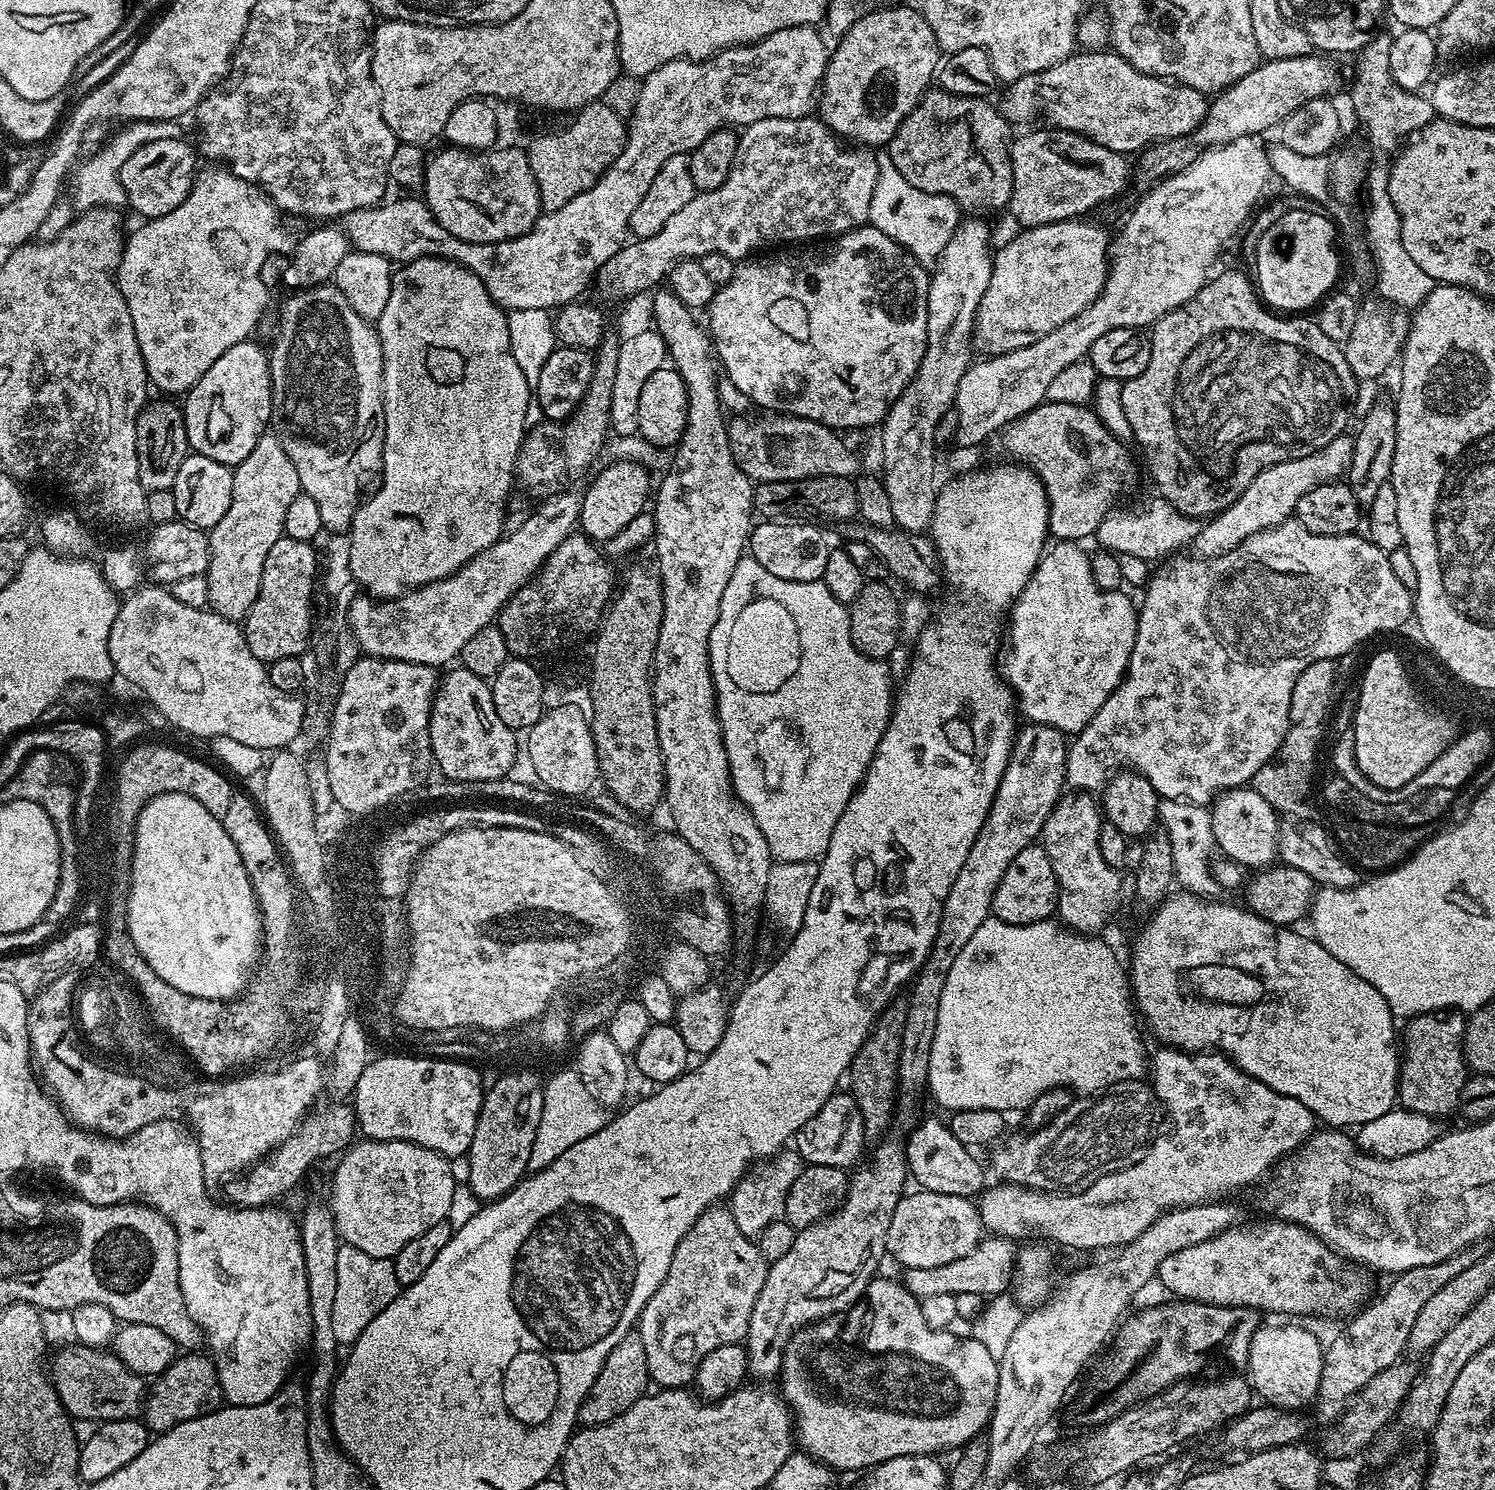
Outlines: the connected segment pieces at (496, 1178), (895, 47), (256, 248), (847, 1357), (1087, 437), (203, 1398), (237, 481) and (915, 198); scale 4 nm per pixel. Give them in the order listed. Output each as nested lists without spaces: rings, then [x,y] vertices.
[[[518,1070],[505,1071],[505,1076],[487,1085],[478,1126],[474,1126],[474,1142],[468,1147],[466,1184],[480,1202],[499,1200],[524,1179],[529,1171],[530,1150],[540,1131],[545,1081],[536,1072],[514,1071]]]
[[[912,8],[865,11],[858,22],[854,22],[854,26],[850,26],[850,30],[835,41],[836,48],[834,44],[831,49],[824,79],[818,89],[818,116],[830,131],[849,145],[869,150],[879,149],[879,144],[880,147],[888,145],[900,123],[908,117],[910,110],[914,110],[921,96],[929,91],[937,75],[942,64],[940,43],[934,38],[934,30],[930,30],[924,13]]]
[[[208,167],[212,168],[206,169],[205,172],[203,169],[193,180],[190,194],[186,198],[186,202],[182,202],[182,206],[178,206],[178,210],[170,210],[170,214],[141,223],[141,228],[133,236],[131,233],[127,237],[124,253],[116,271],[116,284],[120,288],[122,298],[126,298],[130,322],[134,322],[134,334],[138,338],[138,346],[148,371],[151,387],[153,389],[161,388],[164,391],[161,393],[164,394],[172,394],[168,392],[187,394],[196,385],[198,378],[202,378],[202,374],[206,374],[206,370],[210,370],[210,366],[214,366],[214,362],[218,362],[218,358],[222,358],[222,354],[226,354],[226,350],[230,350],[230,346],[247,340],[253,335],[252,331],[259,326],[260,319],[263,318],[264,311],[268,308],[268,288],[264,285],[263,278],[260,277],[260,271],[263,270],[264,263],[275,252],[285,251],[284,253],[287,253],[294,244],[293,237],[288,237],[287,230],[280,225],[282,216],[276,205],[256,185],[249,180],[243,180],[241,176],[236,175],[227,167]]]
[[[874,1278],[869,1282],[868,1288],[864,1291],[864,1295],[848,1309],[846,1315],[843,1317],[844,1320],[841,1324],[832,1324],[836,1322],[829,1322],[828,1320],[819,1320],[815,1324],[801,1330],[796,1333],[792,1338],[791,1344],[789,1344],[787,1350],[784,1352],[784,1361],[780,1363],[780,1371],[778,1373],[778,1381],[780,1380],[779,1391],[784,1397],[785,1404],[788,1405],[793,1417],[794,1417],[794,1436],[798,1441],[799,1447],[803,1451],[807,1452],[809,1456],[814,1457],[815,1460],[821,1460],[823,1464],[827,1464],[829,1468],[833,1470],[839,1470],[839,1468],[864,1468],[863,1470],[871,1470],[876,1465],[886,1462],[890,1458],[898,1458],[899,1456],[905,1456],[906,1454],[922,1454],[923,1456],[929,1454],[941,1454],[947,1448],[953,1448],[953,1450],[959,1450],[964,1445],[971,1442],[975,1436],[981,1435],[988,1427],[988,1421],[992,1418],[992,1407],[996,1401],[996,1391],[998,1390],[998,1370],[1000,1369],[999,1363],[994,1359],[990,1358],[989,1352],[986,1351],[986,1346],[982,1346],[982,1342],[973,1340],[971,1338],[965,1338],[963,1340],[960,1336],[955,1336],[955,1331],[945,1330],[939,1332],[934,1330],[930,1326],[926,1326],[926,1322],[922,1318],[922,1310],[920,1309],[920,1301],[917,1300],[914,1294],[910,1294],[908,1289],[904,1287],[903,1283],[899,1279],[896,1280],[880,1280],[881,1278]]]
[[[1057,400],[1040,404],[1034,410],[1030,410],[1025,416],[1019,416],[1016,421],[1009,424],[1003,429],[1002,437],[1004,436],[1004,448],[1009,452],[1013,461],[1019,462],[1021,465],[1027,466],[1040,477],[1042,486],[1048,495],[1048,530],[1049,533],[1057,541],[1071,540],[1073,542],[1084,542],[1084,539],[1095,537],[1098,526],[1102,521],[1109,516],[1109,513],[1117,507],[1116,499],[1124,492],[1124,487],[1128,484],[1128,479],[1132,476],[1132,460],[1128,457],[1128,452],[1121,441],[1116,440],[1114,434],[1110,434],[1110,430],[1099,420],[1095,411],[1091,407],[1082,404],[1071,404],[1070,402],[1058,402]]]
[[[192,1350],[177,1355],[172,1365],[161,1376],[155,1377],[156,1389],[147,1393],[142,1413],[143,1419],[148,1419],[149,1426],[153,1428],[153,1433],[168,1432],[176,1424],[190,1422],[209,1411],[211,1404],[208,1403],[211,1400],[221,1399],[216,1365],[212,1363],[211,1355],[199,1356],[200,1354],[199,1351]]]
[[[265,434],[246,454],[242,463],[235,465],[234,494],[230,494],[230,510],[208,532],[210,562],[207,577],[208,604],[211,611],[227,620],[243,621],[258,598],[262,582],[262,566],[274,542],[284,535],[286,509],[296,496],[301,495],[298,470],[290,462],[290,454],[282,450],[275,434]]]
[[[886,154],[877,155],[878,182],[874,186],[874,198],[870,198],[870,214],[868,224],[873,228],[882,230],[886,238],[890,238],[898,246],[902,246],[905,252],[910,253],[919,264],[925,266],[935,265],[939,260],[942,250],[946,250],[946,242],[954,234],[956,227],[962,219],[962,209],[955,200],[942,194],[930,194],[926,190],[918,190],[918,186],[910,186],[902,174],[898,174],[898,166]]]

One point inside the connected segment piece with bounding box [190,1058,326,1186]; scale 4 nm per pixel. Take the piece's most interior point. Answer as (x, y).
(238, 1122)

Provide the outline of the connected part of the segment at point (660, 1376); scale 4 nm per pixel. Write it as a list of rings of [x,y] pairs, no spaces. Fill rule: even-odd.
[[[713,1206],[700,1215],[698,1222],[686,1230],[682,1242],[678,1242],[666,1278],[662,1278],[658,1290],[654,1290],[640,1312],[638,1335],[642,1350],[646,1350],[646,1366],[653,1385],[664,1390],[680,1390],[691,1385],[703,1356],[710,1354],[710,1350],[718,1350],[718,1346],[738,1344],[747,1337],[750,1312],[754,1310],[754,1302],[758,1302],[758,1294],[762,1294],[768,1266],[759,1243],[738,1230],[731,1207]]]

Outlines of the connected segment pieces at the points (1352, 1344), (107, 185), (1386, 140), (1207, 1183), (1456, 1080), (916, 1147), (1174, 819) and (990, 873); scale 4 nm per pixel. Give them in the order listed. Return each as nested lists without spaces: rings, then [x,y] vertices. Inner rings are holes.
[[[1469,1250],[1454,1254],[1434,1266],[1418,1266],[1399,1273],[1382,1296],[1372,1305],[1369,1303],[1361,1307],[1329,1344],[1327,1341],[1323,1349],[1322,1378],[1318,1382],[1318,1394],[1314,1401],[1314,1409],[1325,1426],[1335,1424],[1344,1415],[1345,1405],[1368,1385],[1374,1374],[1382,1374],[1382,1370],[1394,1366],[1405,1355],[1414,1318],[1418,1318],[1422,1306],[1426,1306],[1433,1294],[1438,1294],[1446,1282],[1462,1274],[1462,1270],[1466,1270],[1466,1266],[1476,1259],[1477,1253]]]
[[[137,120],[129,123],[105,148],[100,148],[88,161],[83,161],[84,166],[80,170],[80,177],[76,180],[77,209],[87,210],[90,208],[115,208],[119,209],[125,203],[124,187],[120,181],[120,171],[126,163],[126,158],[138,150],[138,146],[146,146],[146,142],[158,142],[161,138],[181,139],[181,125],[174,120]]]
[[[1375,33],[1366,47],[1361,48],[1355,57],[1356,77],[1352,80],[1352,108],[1368,135],[1368,140],[1384,152],[1395,153],[1409,138],[1437,119],[1436,107],[1431,99],[1420,92],[1411,92],[1398,82],[1390,70],[1390,46],[1392,36]]]
[[[1167,1046],[1161,1047],[1159,1050],[1161,1052],[1155,1053],[1153,1051],[1150,1056],[1150,1077],[1152,1076],[1150,1087],[1155,1092],[1156,1097],[1159,1098],[1163,1111],[1167,1115],[1169,1112],[1170,1115],[1176,1116],[1176,1129],[1173,1132],[1166,1133],[1165,1136],[1164,1133],[1157,1135],[1156,1139],[1152,1141],[1152,1145],[1148,1148],[1148,1152],[1142,1158],[1142,1162],[1138,1162],[1134,1166],[1126,1166],[1114,1174],[1106,1174],[1106,1178],[1098,1178],[1098,1182],[1094,1182],[1094,1186],[1090,1186],[1084,1192],[1073,1192],[1071,1194],[1039,1192],[1037,1188],[1024,1188],[1021,1184],[996,1182],[996,1185],[992,1189],[989,1187],[978,1200],[980,1217],[989,1233],[1005,1238],[1032,1235],[1045,1236],[1045,1241],[1051,1242],[1050,1240],[1053,1240],[1054,1243],[1061,1244],[1064,1248],[1112,1248],[1111,1250],[1116,1250],[1125,1244],[1134,1242],[1134,1238],[1138,1238],[1138,1234],[1145,1232],[1160,1216],[1164,1216],[1173,1209],[1189,1208],[1195,1204],[1203,1204],[1205,1202],[1216,1202],[1221,1198],[1227,1197],[1224,1196],[1227,1192],[1236,1192],[1239,1188],[1250,1187],[1251,1184],[1258,1183],[1257,1185],[1259,1185],[1281,1161],[1291,1156],[1297,1148],[1301,1147],[1317,1131],[1318,1121],[1315,1114],[1310,1110],[1306,1110],[1306,1106],[1302,1106],[1302,1102],[1298,1102],[1294,1098],[1286,1098],[1286,1094],[1278,1094],[1278,1090],[1270,1090],[1270,1086],[1258,1082],[1258,1078],[1250,1078],[1250,1074],[1246,1074],[1237,1064],[1233,1064],[1223,1052],[1215,1050],[1186,1052],[1179,1048]]]
[[[1455,1010],[1421,1012],[1403,1025],[1402,1067],[1398,1077],[1398,1104],[1407,1112],[1441,1118],[1455,1113],[1460,1106],[1466,1079],[1464,1062],[1465,1013]]]
[[[928,1118],[918,1125],[905,1139],[905,1156],[909,1177],[921,1191],[936,1194],[954,1194],[955,1197],[968,1199],[983,1193],[986,1178],[981,1164],[976,1160],[976,1155],[971,1149],[955,1138],[947,1125],[936,1118]]]
[[[1161,797],[1157,817],[1170,838],[1175,883],[1183,891],[1191,892],[1192,895],[1203,896],[1205,899],[1217,899],[1222,890],[1211,873],[1210,861],[1216,848],[1211,811],[1205,805]]]
[[[1031,722],[1025,723],[1012,741],[1006,770],[994,794],[994,802],[986,814],[986,822],[982,830],[978,830],[978,838],[974,838],[974,846],[970,846],[970,854],[966,854],[966,862],[962,862],[962,870],[958,870],[950,886],[950,894],[946,894],[932,949],[910,984],[912,993],[904,1008],[898,1058],[898,1092],[901,1097],[909,1096],[916,1100],[920,1095],[925,1095],[930,1046],[938,1026],[938,1002],[942,998],[942,986],[946,986],[946,974],[950,974],[954,958],[962,954],[962,946],[974,938],[974,930],[978,930],[978,926],[989,919],[994,890],[998,882],[1002,882],[1006,866],[1010,866],[1010,862],[1018,858],[1022,850],[1037,843],[1043,833],[1046,818],[1066,788],[1064,767],[1068,746],[1065,733],[1045,724]]]

